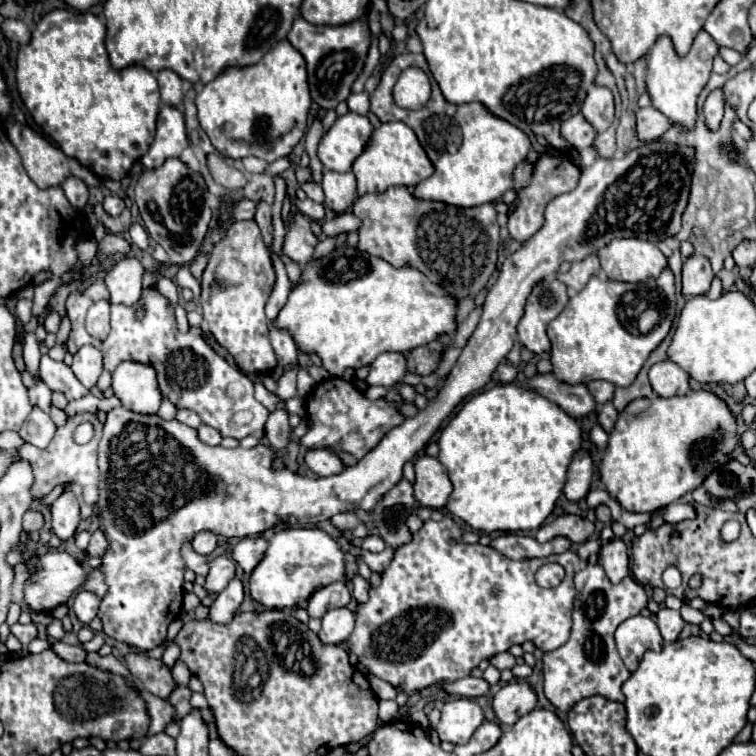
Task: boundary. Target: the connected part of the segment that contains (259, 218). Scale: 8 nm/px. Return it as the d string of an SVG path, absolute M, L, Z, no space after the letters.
M265 200L257 202L257 210L255 210L255 222L261 228L263 240L269 246L271 244L271 206Z

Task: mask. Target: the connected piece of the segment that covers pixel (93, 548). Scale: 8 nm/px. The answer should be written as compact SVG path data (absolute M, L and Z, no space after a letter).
M95 530L93 536L91 536L91 542L89 542L87 552L89 552L91 556L103 556L105 550L107 550L107 544L109 544L109 542L107 542L105 534L103 534L101 530Z

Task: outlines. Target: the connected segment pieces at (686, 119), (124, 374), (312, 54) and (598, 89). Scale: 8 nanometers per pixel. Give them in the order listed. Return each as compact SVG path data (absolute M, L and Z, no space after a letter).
M701 30L697 34L697 38L691 46L691 52L687 52L687 56L677 56L669 36L659 36L655 46L649 50L649 54L647 54L647 66L649 66L649 70L647 70L647 90L651 94L653 106L657 110L661 110L667 118L671 118L671 122L683 124L687 128L691 128L695 124L697 96L701 94L703 86L709 80L711 64L713 64L717 50L719 50L719 46L715 44L715 40L705 30Z
M121 362L113 372L111 386L125 408L137 414L157 414L163 396L157 388L157 372L153 372L151 364Z
M297 16L291 32L287 34L287 40L307 60L311 98L325 110L333 110L337 108L339 102L345 102L351 94L353 82L359 78L359 74L365 68L367 52L371 46L369 18L363 16L359 20L341 24L341 26L315 26L315 24L309 24L303 16Z
M593 84L587 92L587 98L583 102L581 114L599 130L607 130L615 118L615 100L613 92L605 86Z

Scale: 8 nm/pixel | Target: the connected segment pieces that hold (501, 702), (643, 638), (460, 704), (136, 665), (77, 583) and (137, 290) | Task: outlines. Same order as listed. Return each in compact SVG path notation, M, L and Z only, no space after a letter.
M511 680L493 698L495 720L503 730L513 726L521 714L531 712L537 706L537 696L525 680Z
M637 614L619 624L615 632L615 644L625 668L629 672L635 672L647 650L659 652L663 648L663 638L653 618Z
M471 698L449 700L441 708L441 720L437 724L439 738L451 744L467 744L473 732L483 724L485 716L481 706Z
M147 652L125 654L125 664L133 678L137 678L141 686L145 686L151 694L159 698L169 698L169 694L177 688L171 668L163 660L149 658Z
M49 550L43 556L37 556L37 562L39 562L39 568L25 582L25 602L35 612L51 612L59 604L67 604L73 592L79 590L87 578L87 570L67 552Z
M121 258L113 270L105 276L105 286L111 294L111 302L133 306L141 298L141 280L145 268L137 258Z

